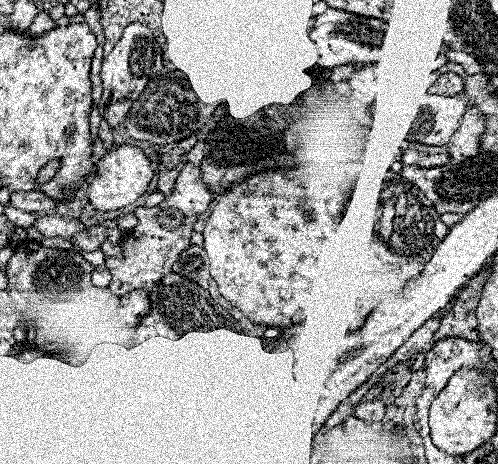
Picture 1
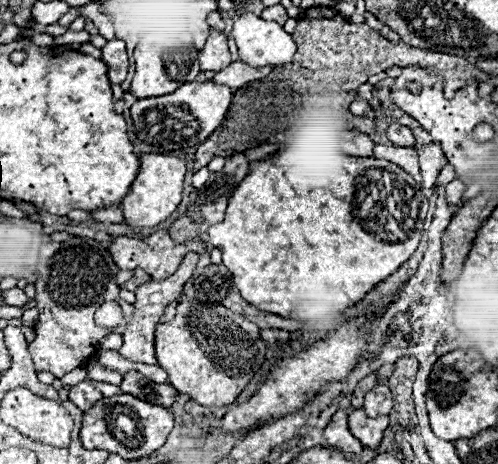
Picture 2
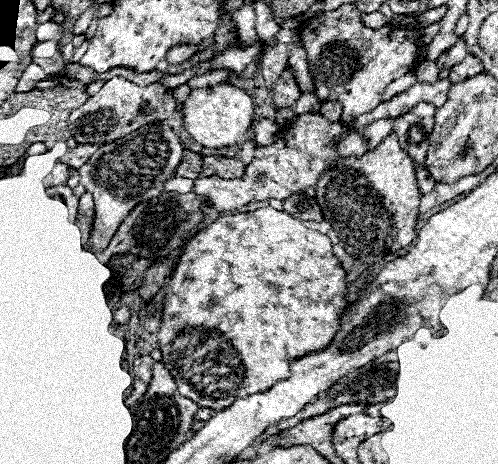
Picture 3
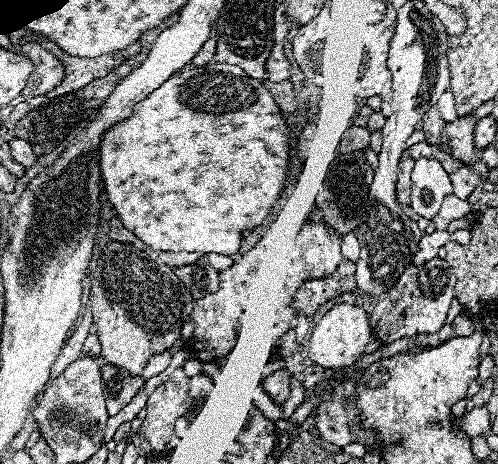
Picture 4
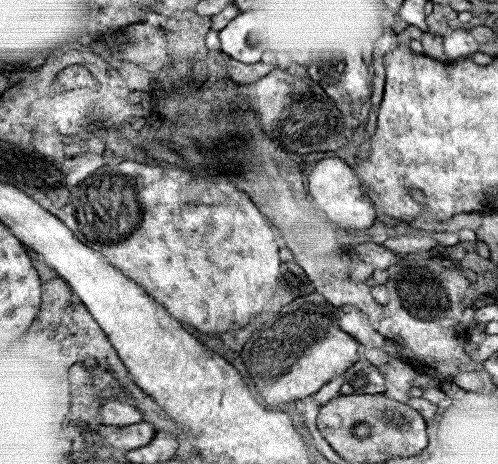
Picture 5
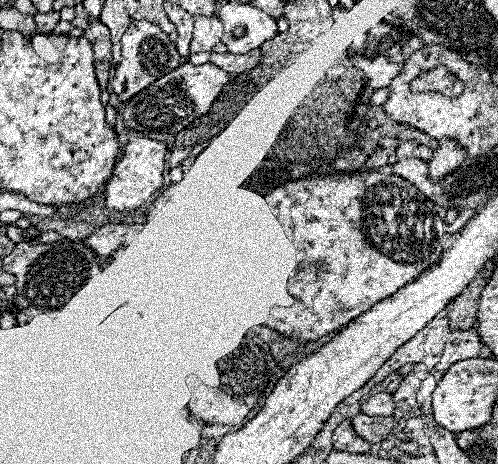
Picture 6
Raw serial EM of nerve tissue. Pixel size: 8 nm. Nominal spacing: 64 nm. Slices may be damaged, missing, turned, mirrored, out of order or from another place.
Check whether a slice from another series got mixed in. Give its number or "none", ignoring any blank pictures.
none

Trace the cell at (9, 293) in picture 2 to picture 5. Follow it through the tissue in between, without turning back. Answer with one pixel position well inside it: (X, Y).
(491, 313)

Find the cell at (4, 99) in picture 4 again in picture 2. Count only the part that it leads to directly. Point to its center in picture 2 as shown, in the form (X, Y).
(465, 395)

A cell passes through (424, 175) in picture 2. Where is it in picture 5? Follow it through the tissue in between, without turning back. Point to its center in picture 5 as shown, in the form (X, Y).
(46, 140)

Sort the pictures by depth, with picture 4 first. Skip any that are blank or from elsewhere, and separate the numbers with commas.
4, 3, 1, 5, 6, 2

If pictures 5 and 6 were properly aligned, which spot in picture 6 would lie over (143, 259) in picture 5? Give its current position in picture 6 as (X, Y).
(371, 278)

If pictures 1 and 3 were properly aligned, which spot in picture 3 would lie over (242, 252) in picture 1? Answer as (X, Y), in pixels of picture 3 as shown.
(274, 248)

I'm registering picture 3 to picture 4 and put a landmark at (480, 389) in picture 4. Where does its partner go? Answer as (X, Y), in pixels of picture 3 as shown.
(91, 18)

